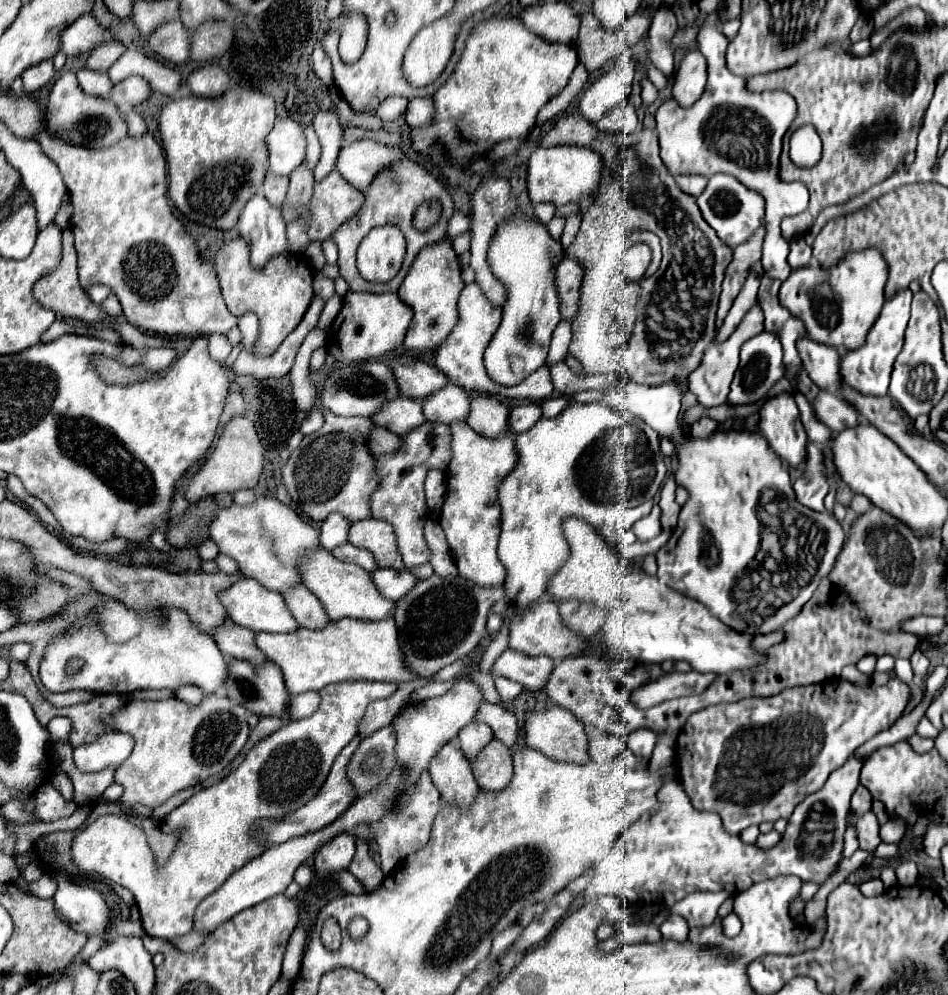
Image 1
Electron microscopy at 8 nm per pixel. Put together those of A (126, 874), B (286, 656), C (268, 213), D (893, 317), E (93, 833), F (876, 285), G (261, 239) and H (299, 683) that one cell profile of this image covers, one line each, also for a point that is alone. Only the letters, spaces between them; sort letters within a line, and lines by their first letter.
A E
B H
C G
D
F

